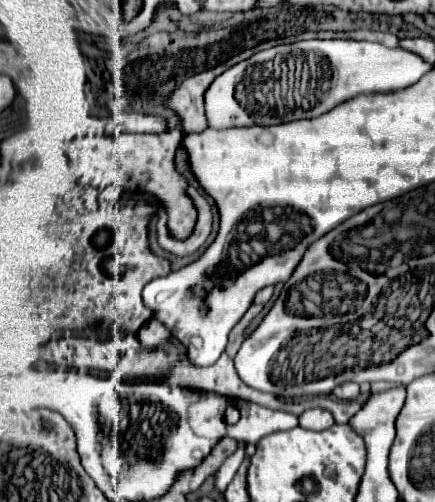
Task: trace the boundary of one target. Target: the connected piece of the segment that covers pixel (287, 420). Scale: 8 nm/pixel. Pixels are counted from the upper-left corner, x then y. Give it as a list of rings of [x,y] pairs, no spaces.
[[[252,402],[238,404],[240,420],[234,430],[236,440],[244,440],[246,444],[256,444],[260,438],[278,432],[278,430],[290,430],[296,426],[296,416],[282,412],[282,410],[270,410],[266,406],[258,406]]]

